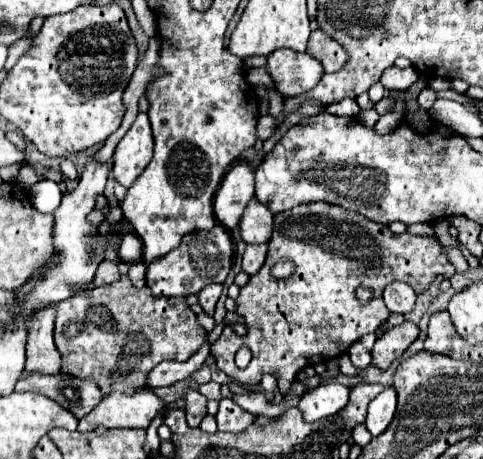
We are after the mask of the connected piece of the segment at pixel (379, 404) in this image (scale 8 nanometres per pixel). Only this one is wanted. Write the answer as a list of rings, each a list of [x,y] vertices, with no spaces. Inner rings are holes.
[[[395,386],[385,388],[379,396],[375,396],[369,404],[369,414],[365,420],[367,430],[371,432],[371,436],[379,436],[393,420],[395,414],[395,406],[397,406],[397,390]]]

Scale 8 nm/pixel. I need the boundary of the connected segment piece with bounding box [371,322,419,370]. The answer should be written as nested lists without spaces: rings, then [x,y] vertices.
[[[403,322],[399,326],[389,328],[383,336],[377,338],[375,348],[371,350],[373,364],[381,370],[389,368],[389,364],[395,358],[399,358],[417,336],[419,336],[419,326],[415,322]]]

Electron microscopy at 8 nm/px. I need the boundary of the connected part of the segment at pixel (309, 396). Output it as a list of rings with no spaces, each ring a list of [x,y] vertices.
[[[329,382],[329,384],[319,384],[313,390],[307,390],[299,402],[299,408],[305,420],[313,422],[337,414],[347,406],[347,402],[349,402],[349,386]]]

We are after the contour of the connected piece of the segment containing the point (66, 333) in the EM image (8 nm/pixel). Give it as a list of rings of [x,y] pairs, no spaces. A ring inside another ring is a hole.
[[[121,276],[113,284],[105,284],[101,288],[85,290],[69,300],[57,304],[57,320],[55,320],[55,346],[63,360],[63,370],[89,378],[97,382],[103,394],[109,392],[125,392],[133,394],[147,388],[149,372],[163,360],[185,362],[195,354],[201,346],[205,330],[197,324],[195,312],[187,304],[185,296],[177,298],[157,298],[149,292],[149,288],[135,288],[127,276]]]

